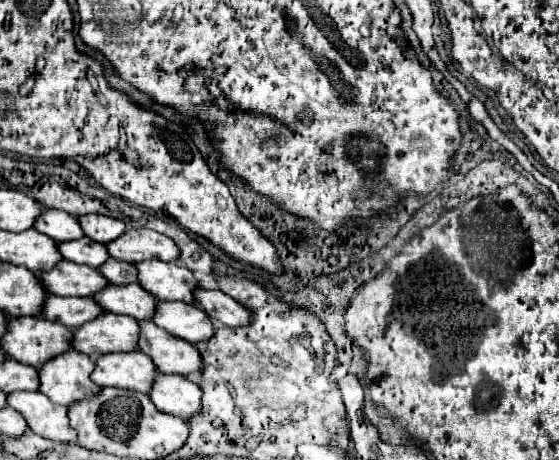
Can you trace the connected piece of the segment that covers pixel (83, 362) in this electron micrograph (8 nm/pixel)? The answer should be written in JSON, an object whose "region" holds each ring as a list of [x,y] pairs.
{"region":[[[74,349],[66,351],[58,355],[58,359],[50,359],[50,363],[40,367],[40,393],[48,395],[52,403],[66,407],[88,399],[90,393],[98,395],[102,387],[90,379],[94,367],[96,365],[88,355],[82,355]]]}

